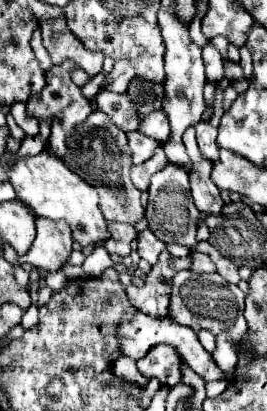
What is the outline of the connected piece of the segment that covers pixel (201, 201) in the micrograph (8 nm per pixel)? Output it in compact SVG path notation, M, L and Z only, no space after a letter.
M194 127L186 129L182 137L186 147L186 152L192 161L192 170L190 172L190 187L192 199L196 203L196 207L200 211L204 211L206 215L210 213L220 213L222 211L222 197L218 187L212 183L210 179L210 171L212 171L212 161L205 158L196 145L196 137L194 137Z

